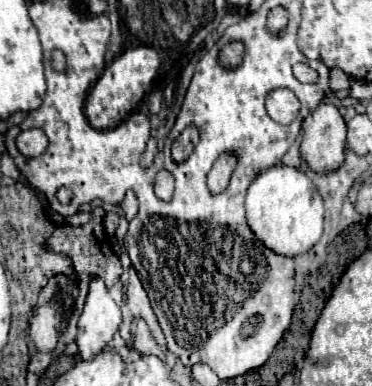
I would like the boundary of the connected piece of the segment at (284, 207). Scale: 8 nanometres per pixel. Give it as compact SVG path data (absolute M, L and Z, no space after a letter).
M275 164L251 182L245 200L247 224L255 236L281 256L299 256L311 250L323 234L323 198L313 180L295 166Z

